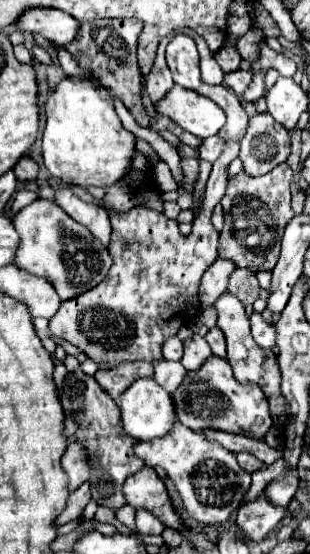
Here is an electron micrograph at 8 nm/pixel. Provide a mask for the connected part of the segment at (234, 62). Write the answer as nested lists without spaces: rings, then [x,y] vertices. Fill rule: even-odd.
[[[227,34],[225,38],[225,44],[215,52],[215,60],[219,62],[219,66],[223,68],[223,72],[233,72],[239,68],[241,64],[241,54],[237,52],[237,42],[239,42],[239,36],[233,36],[233,34]]]

